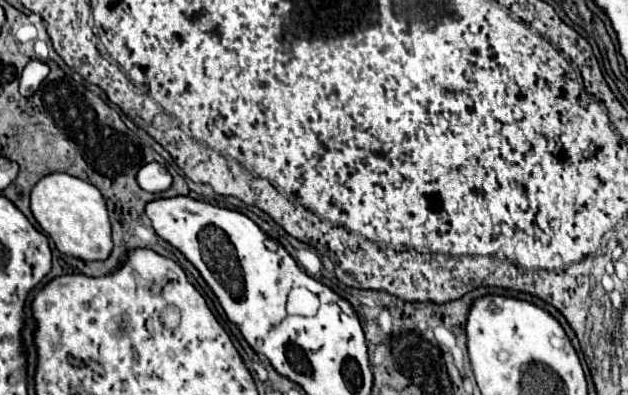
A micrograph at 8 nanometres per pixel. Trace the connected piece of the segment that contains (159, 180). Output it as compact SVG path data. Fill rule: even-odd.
M146 163L146 165L140 167L140 173L136 175L136 181L144 191L158 193L158 191L164 191L172 185L172 175L160 163Z

